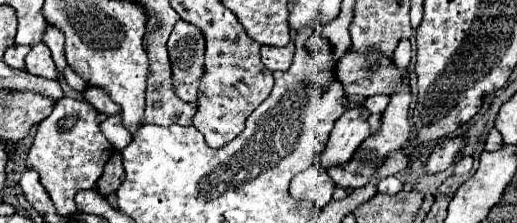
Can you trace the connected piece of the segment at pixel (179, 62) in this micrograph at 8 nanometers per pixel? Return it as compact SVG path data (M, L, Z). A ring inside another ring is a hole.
M180 20L170 38L168 54L172 64L172 84L174 92L188 104L196 106L198 80L204 66L204 38L196 26Z

